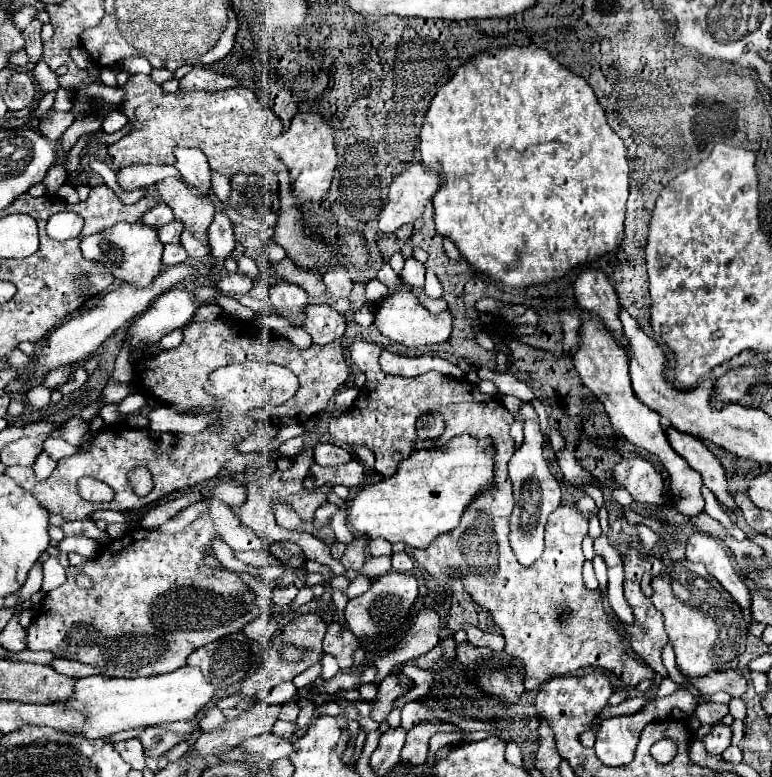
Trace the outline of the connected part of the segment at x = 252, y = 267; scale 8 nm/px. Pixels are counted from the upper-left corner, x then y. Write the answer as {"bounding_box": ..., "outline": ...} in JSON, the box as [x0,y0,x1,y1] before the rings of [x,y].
{"bounding_box":[231,253,258,281],"outline":[[[233,253],[231,254],[231,258],[234,259],[238,264],[238,269],[240,272],[243,272],[249,276],[253,281],[257,280],[258,268],[253,260],[246,256],[240,258],[234,257]]]}

